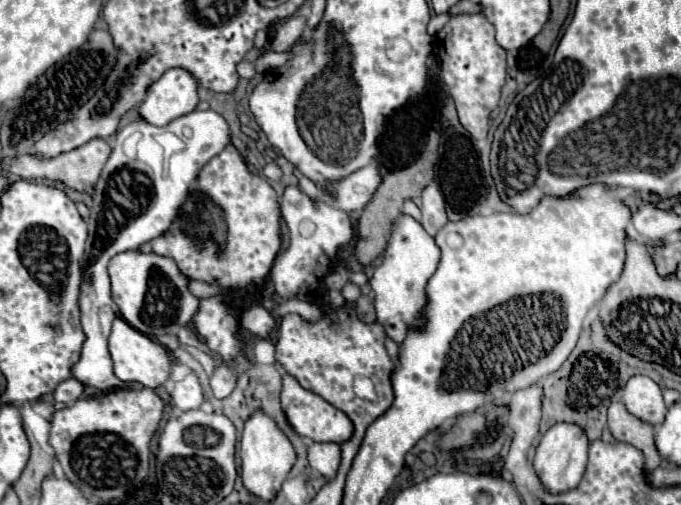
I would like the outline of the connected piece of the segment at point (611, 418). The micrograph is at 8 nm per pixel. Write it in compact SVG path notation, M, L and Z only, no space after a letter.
M618 401L610 403L608 407L608 429L616 441L630 443L644 453L644 467L648 471L662 465L662 459L654 445L654 427L640 423L640 419L630 415Z

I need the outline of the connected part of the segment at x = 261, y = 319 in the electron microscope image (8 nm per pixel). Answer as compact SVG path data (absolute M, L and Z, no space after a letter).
M242 313L242 327L254 335L266 339L274 327L274 319L270 315L244 315Z

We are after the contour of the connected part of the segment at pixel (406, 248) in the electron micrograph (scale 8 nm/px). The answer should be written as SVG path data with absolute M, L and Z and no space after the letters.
M400 213L392 223L392 235L388 239L386 251L382 255L382 265L374 269L370 277L370 287L374 291L374 309L378 323L384 327L386 335L400 343L408 327L420 327L420 315L426 303L424 287L434 275L440 261L440 249L434 239L424 231L424 227L410 215Z

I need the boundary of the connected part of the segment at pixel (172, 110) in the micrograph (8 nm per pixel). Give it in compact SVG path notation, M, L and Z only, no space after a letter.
M182 67L168 69L140 103L140 115L152 125L168 125L172 119L186 115L198 105L198 81Z

